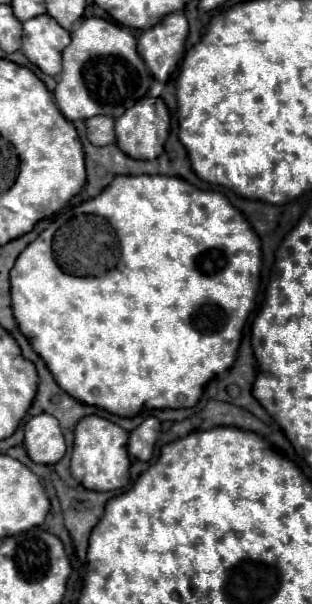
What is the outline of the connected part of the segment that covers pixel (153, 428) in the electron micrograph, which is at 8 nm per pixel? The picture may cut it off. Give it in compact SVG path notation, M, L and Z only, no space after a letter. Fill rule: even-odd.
M146 417L132 433L128 443L128 453L138 461L150 461L154 445L160 433L160 421L156 417Z

